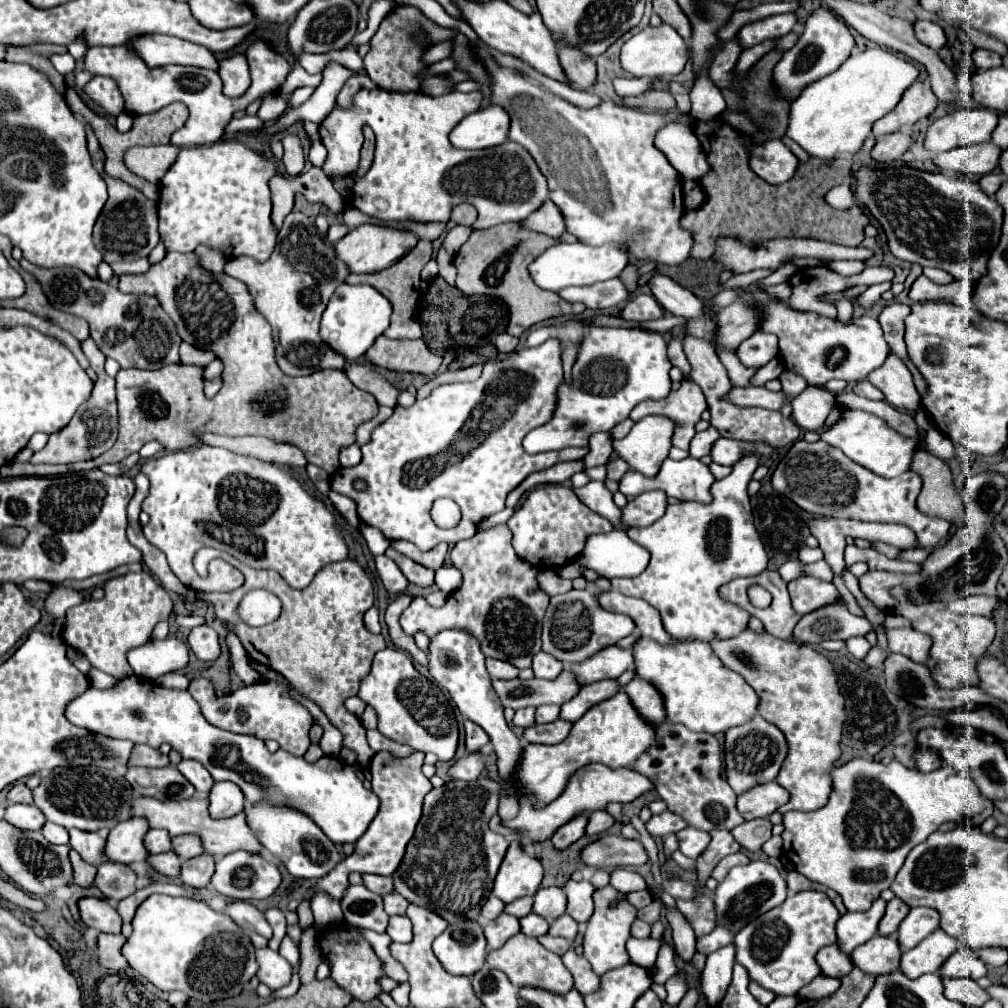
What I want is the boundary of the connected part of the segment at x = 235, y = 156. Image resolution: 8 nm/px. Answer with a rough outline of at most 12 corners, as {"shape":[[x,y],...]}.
{"shape":[[243,142],[183,148],[161,180],[169,252],[267,260],[275,164]]}

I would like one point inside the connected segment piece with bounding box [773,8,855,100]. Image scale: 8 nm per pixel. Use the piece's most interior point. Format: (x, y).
(826, 42)

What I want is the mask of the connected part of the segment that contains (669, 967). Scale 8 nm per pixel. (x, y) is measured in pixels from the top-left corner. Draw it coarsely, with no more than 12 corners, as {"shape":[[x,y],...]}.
{"shape":[[663,940],[653,980],[665,984],[677,972],[675,952]]}

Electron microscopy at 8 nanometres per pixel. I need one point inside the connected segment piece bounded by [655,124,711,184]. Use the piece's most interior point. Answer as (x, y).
(679, 143)

